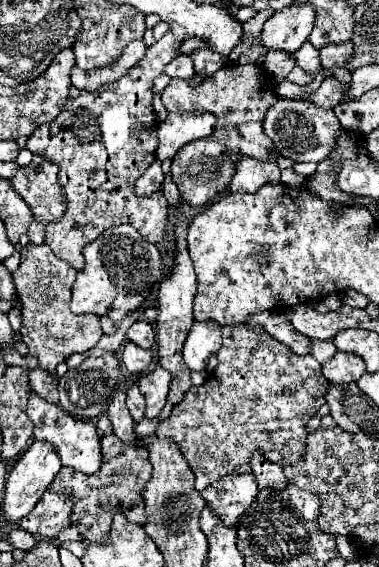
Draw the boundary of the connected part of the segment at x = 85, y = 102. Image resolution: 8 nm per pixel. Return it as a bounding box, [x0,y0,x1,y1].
[26,31,180,271]

